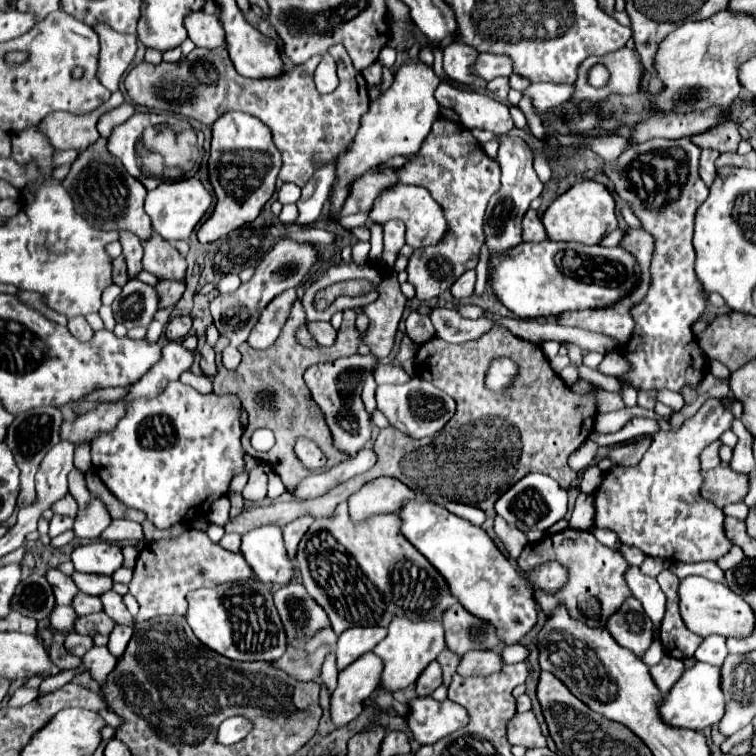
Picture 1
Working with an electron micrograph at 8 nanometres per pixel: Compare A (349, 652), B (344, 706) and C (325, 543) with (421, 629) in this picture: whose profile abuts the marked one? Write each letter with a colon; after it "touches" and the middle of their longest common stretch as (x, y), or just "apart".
A: touches (382, 639)
B: touches (382, 667)
C: touches (412, 620)

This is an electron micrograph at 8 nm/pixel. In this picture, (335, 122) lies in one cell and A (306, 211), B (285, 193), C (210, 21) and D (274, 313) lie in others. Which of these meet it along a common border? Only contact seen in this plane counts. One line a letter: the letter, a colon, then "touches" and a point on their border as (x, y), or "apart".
A: touches (315, 170)
B: touches (294, 184)
C: touches (209, 49)
D: apart

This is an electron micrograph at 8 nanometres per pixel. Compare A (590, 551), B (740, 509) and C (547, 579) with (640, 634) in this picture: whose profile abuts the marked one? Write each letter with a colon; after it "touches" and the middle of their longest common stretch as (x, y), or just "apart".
A: touches (616, 610)
B: apart
C: apart

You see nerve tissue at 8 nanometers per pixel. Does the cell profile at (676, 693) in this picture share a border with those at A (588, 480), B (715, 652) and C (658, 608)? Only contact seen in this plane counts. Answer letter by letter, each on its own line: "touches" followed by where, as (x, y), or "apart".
A: apart
B: touches (709, 664)
C: apart

